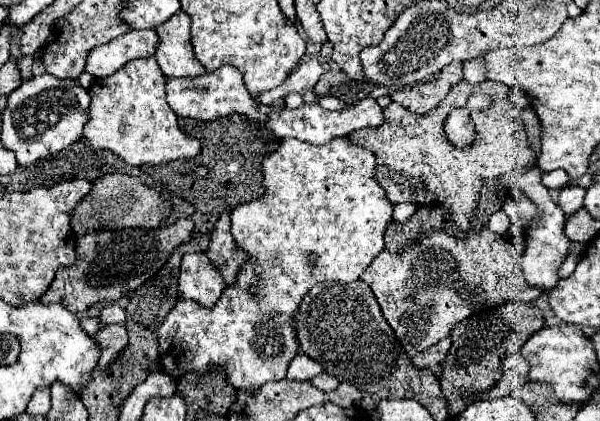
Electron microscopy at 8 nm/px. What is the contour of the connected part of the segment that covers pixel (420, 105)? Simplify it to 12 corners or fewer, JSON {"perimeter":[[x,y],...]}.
{"perimeter":[[452,62],[424,84],[390,98],[414,114],[426,114],[462,80]]}

